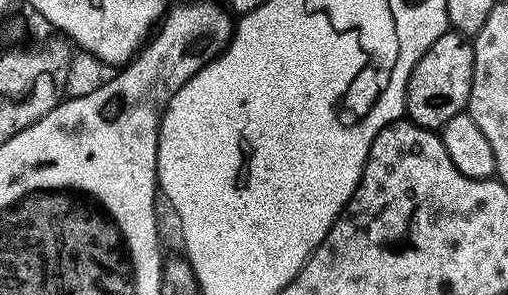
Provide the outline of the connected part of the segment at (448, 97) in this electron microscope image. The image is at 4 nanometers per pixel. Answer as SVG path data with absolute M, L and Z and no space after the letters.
M447 31L435 39L428 49L415 63L409 76L405 92L405 111L408 120L419 127L440 131L455 115L466 112L469 108L471 83L475 71L475 51L473 42L464 33Z

